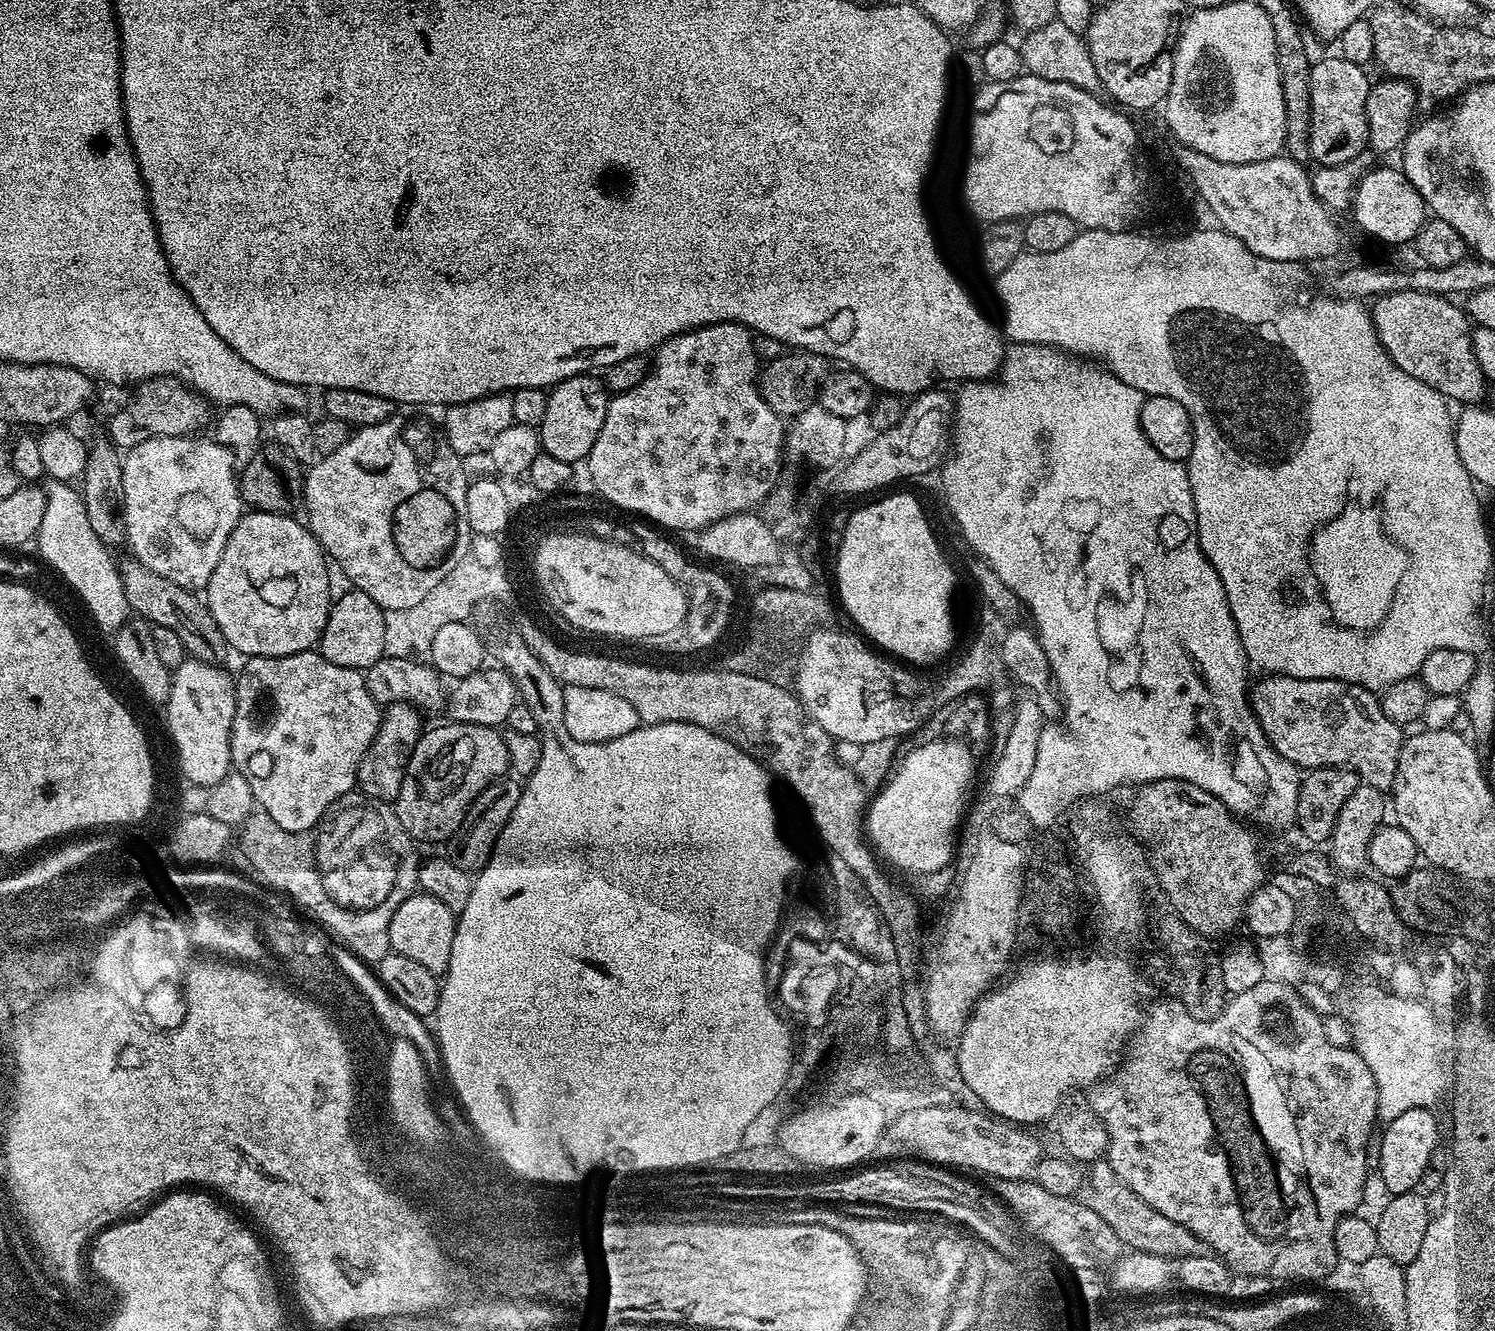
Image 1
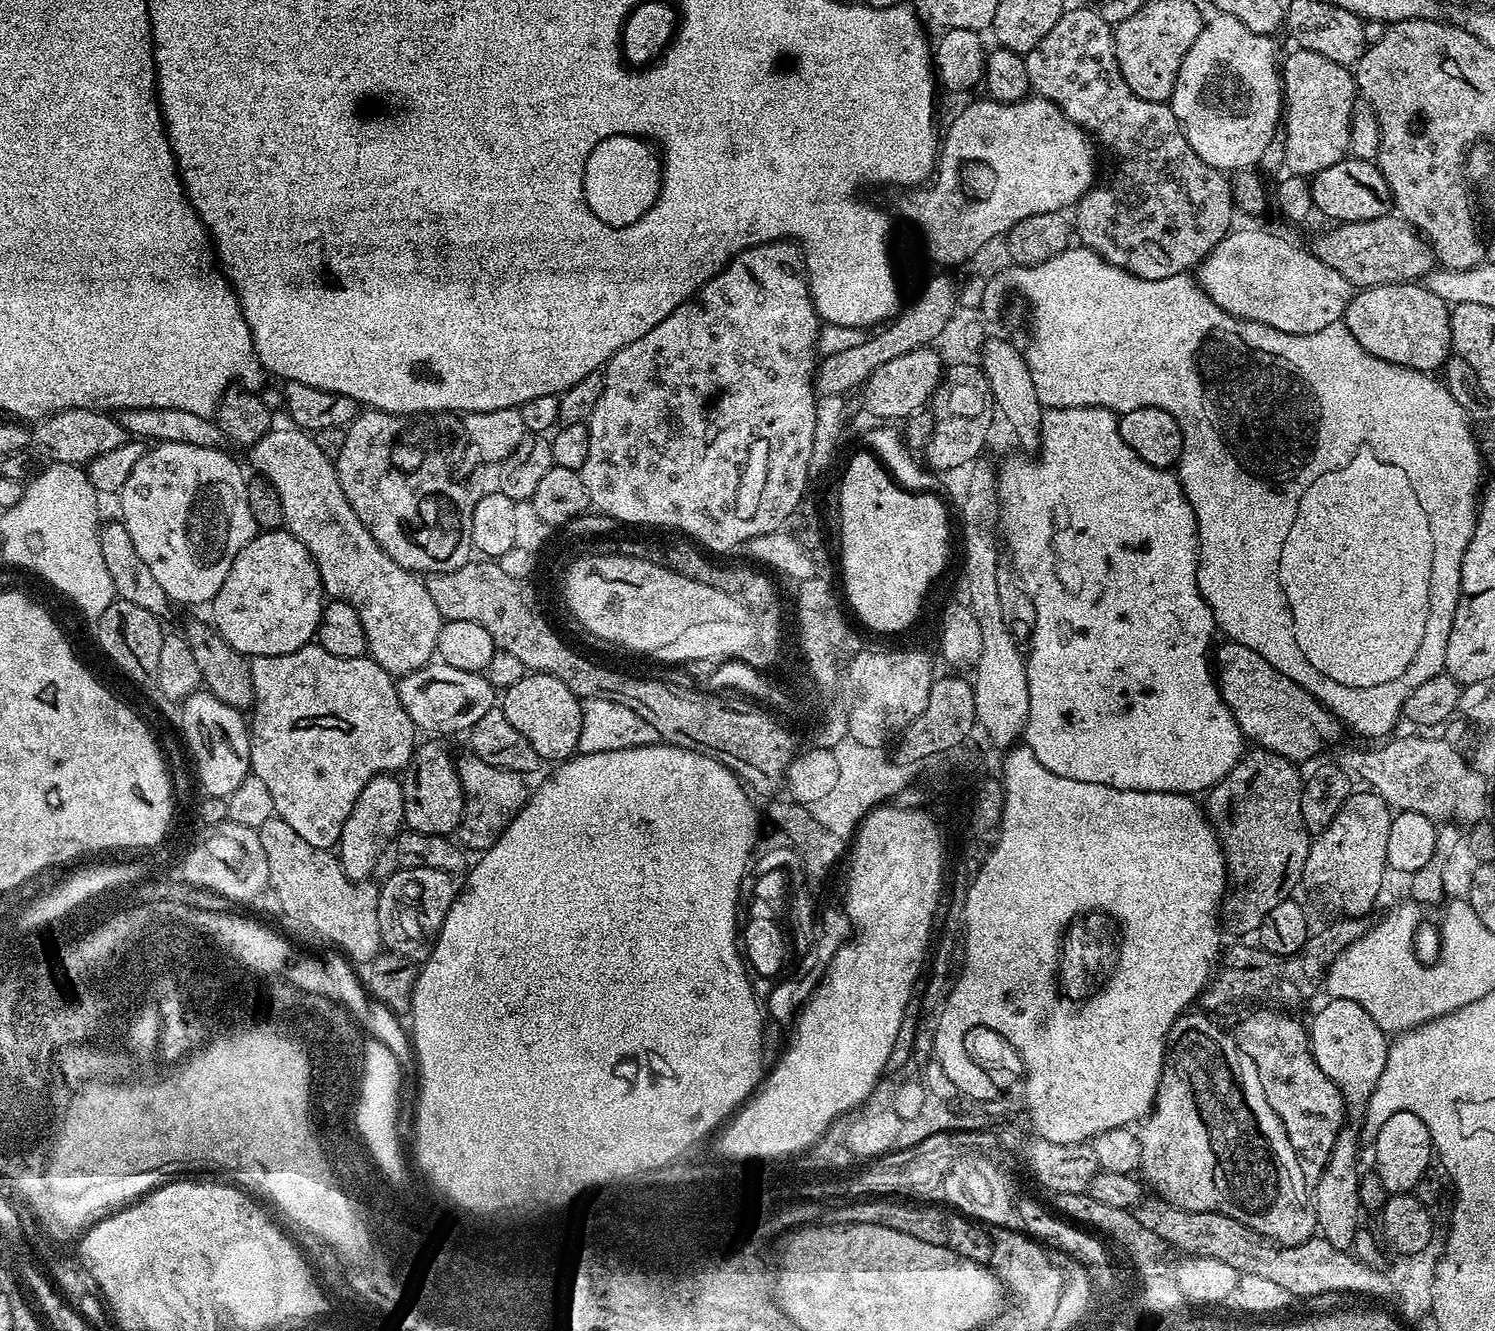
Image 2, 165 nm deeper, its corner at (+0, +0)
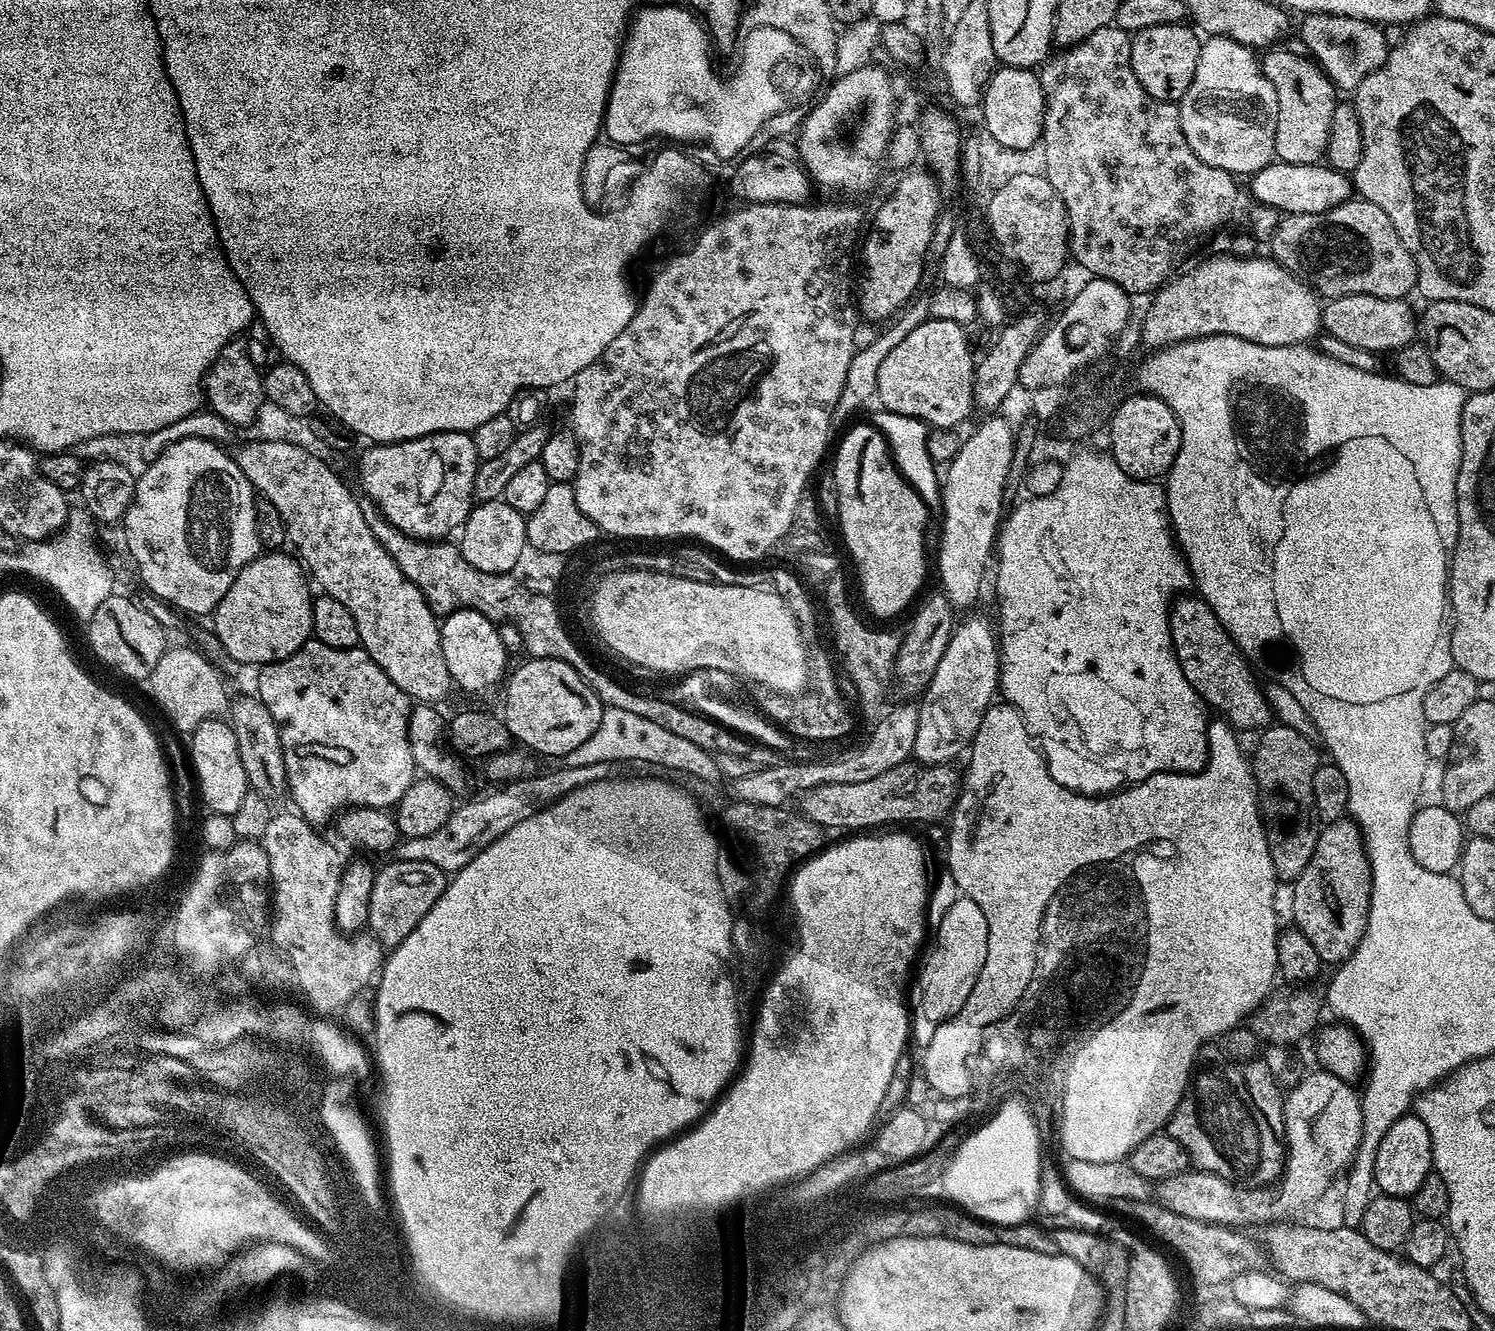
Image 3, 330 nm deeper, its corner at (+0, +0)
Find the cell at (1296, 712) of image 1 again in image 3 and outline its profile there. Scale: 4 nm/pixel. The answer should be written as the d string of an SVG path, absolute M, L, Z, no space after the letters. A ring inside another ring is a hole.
M1191 594L1181 595L1173 600L1172 610L1168 613L1170 618L1170 638L1174 646L1174 654L1178 658L1178 666L1182 666L1182 674L1194 686L1198 695L1203 697L1205 703L1211 708L1220 711L1223 717L1228 720L1232 726L1238 730L1260 730L1267 727L1272 720L1269 702L1263 694L1261 681L1256 681L1256 676L1252 673L1253 665L1249 663L1240 647L1233 642L1232 636L1218 622L1214 610L1206 601L1200 599L1199 595Z

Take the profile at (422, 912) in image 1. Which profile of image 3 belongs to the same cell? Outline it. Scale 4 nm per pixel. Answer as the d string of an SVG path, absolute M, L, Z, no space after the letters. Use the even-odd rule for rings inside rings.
M393 859L391 863L377 871L368 903L367 927L372 928L371 935L384 946L395 946L404 941L414 926L430 914L430 906L442 898L449 881L446 873L438 870L438 866L430 866L430 862Z

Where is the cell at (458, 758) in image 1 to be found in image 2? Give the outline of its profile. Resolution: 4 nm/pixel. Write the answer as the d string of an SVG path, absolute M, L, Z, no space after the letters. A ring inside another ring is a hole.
M421 743L419 747L417 747L416 752L412 755L412 760L408 763L408 767L403 769L402 783L404 786L404 822L409 829L421 832L422 834L440 835L447 837L449 834L455 833L456 829L460 827L460 819L462 818L462 814L464 813L464 787L462 787L462 785L460 784L460 775L458 775L458 773L456 772L456 760L454 759L454 756L451 756L451 754L448 753L442 745L440 745L443 743L432 743L436 744Z

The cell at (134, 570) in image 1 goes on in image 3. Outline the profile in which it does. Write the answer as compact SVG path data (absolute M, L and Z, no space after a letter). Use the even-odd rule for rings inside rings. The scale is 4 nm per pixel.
M255 695L240 696L229 703L226 719L232 725L234 738L238 738L238 754L242 758L242 770L246 770L249 789L262 794L270 802L275 801L275 796L283 797L288 790L288 775L280 728L274 722L274 714L270 714Z

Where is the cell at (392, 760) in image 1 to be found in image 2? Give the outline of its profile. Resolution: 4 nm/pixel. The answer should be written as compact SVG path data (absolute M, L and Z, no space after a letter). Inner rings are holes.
M392 774L370 778L370 782L362 786L362 794L358 794L358 802L354 802L354 810L350 810L350 818L346 818L346 826L342 826L338 845L340 869L352 880L367 881L371 877L368 875L379 866L384 847L387 849L404 827L403 783Z

